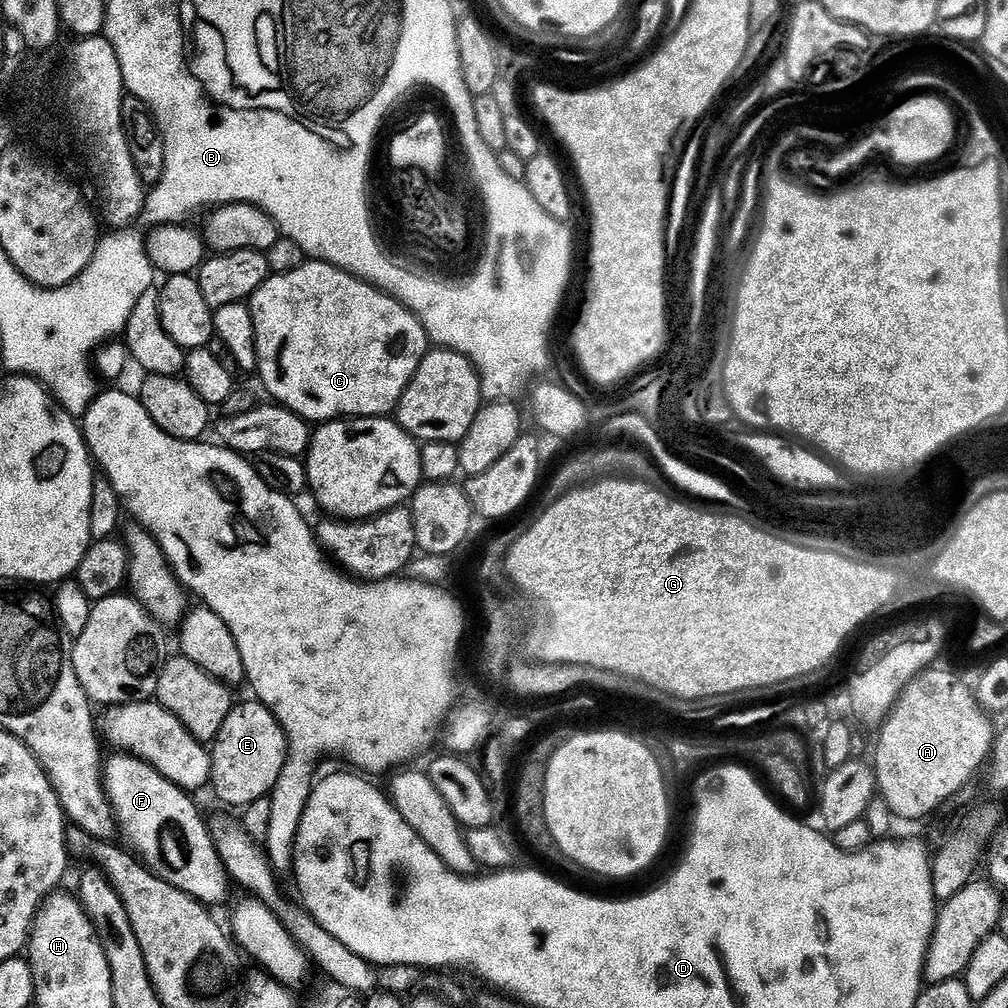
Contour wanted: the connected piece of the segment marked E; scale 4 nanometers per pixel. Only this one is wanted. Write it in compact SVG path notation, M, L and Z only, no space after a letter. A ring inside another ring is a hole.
M249 698L245 704L240 702L233 703L230 714L224 722L222 722L222 730L218 730L215 740L210 745L210 751L212 754L212 779L210 781L211 791L216 791L216 796L224 804L233 804L237 810L243 809L245 806L254 803L255 800L265 799L271 793L272 789L276 787L278 778L282 774L284 765L289 763L290 753L288 751L288 739L284 737L284 727L280 725L274 718L274 714L264 704L261 704L259 700L255 698Z

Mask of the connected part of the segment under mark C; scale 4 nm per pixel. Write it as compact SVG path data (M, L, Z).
M309 259L300 267L269 275L268 279L252 293L250 297L250 311L252 314L252 329L256 335L256 366L255 371L260 372L260 380L269 392L275 403L297 412L300 417L309 422L327 422L341 418L355 418L357 416L383 416L387 417L400 403L400 395L408 386L408 381L415 372L417 363L426 351L426 344L422 337L425 335L424 327L411 311L395 297L377 288L367 279L361 278L344 268L336 268L322 260Z

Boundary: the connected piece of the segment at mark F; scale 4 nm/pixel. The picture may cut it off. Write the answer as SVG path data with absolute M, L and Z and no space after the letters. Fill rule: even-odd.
M114 754L105 762L104 768L102 764L102 788L106 793L108 791L108 800L112 803L112 812L116 815L116 824L120 827L120 836L125 845L137 857L141 854L146 854L146 859L143 863L149 869L154 866L156 858L162 858L166 855L166 844L158 844L158 838L166 838L166 836L158 836L158 826L166 826L166 818L178 818L178 822L184 826L182 832L188 838L188 850L185 858L192 857L196 860L196 868L208 868L208 872L212 872L212 868L216 868L216 862L220 859L220 855L216 853L216 841L213 833L208 833L208 828L204 825L204 820L200 817L200 812L196 809L196 804L192 801L193 797L184 789L179 788L176 784L172 784L162 774L158 774L158 770L154 770L146 763L145 760L139 760L136 756L129 756L127 754Z

